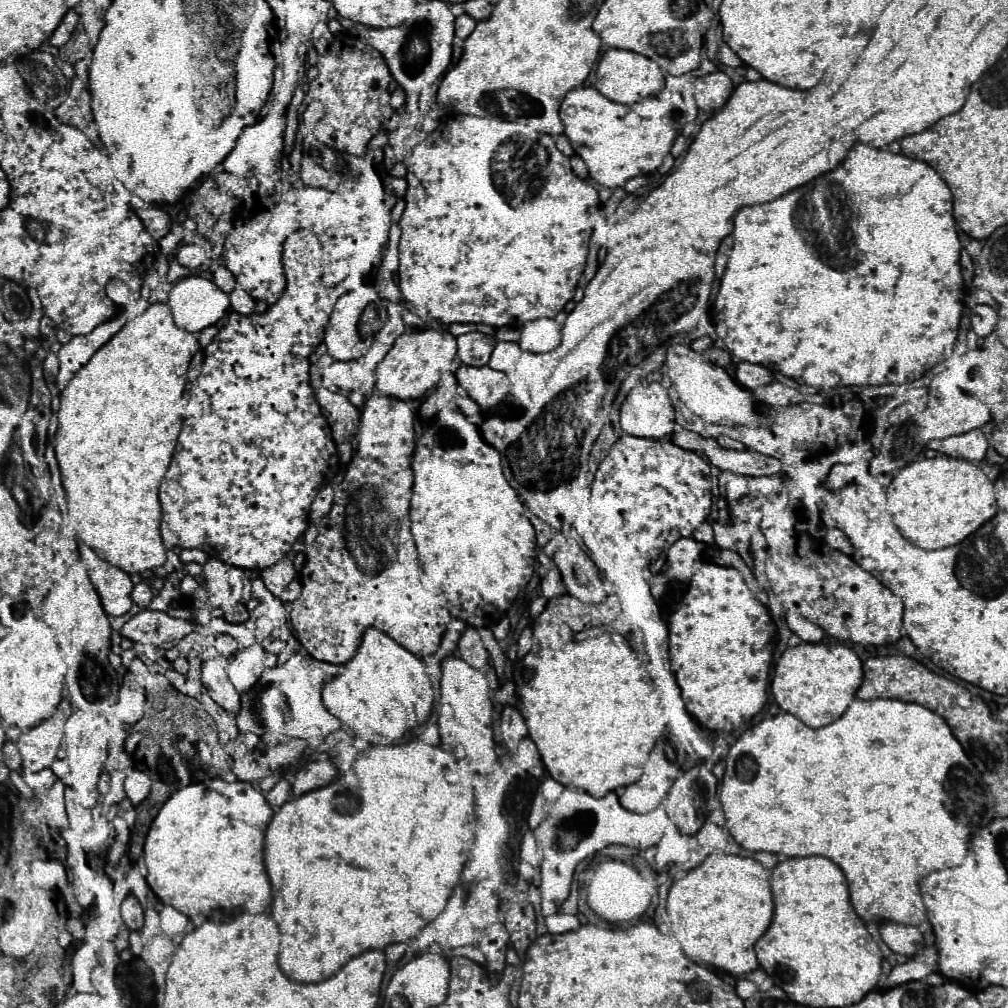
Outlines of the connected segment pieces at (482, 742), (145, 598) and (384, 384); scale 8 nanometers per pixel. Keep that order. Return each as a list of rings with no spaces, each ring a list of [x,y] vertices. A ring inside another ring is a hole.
[[[448,655],[440,665],[440,699],[437,713],[440,745],[446,751],[454,751],[456,761],[460,761],[468,771],[490,773],[496,767],[496,747],[492,731],[493,707],[490,703],[490,687],[486,677],[468,665],[458,655]]]
[[[136,581],[134,583],[134,591],[132,591],[132,601],[138,607],[148,607],[148,603],[152,601],[152,593],[150,593],[150,585],[146,581]]]
[[[428,329],[428,331],[404,333],[396,339],[386,357],[376,365],[374,389],[378,391],[378,395],[392,399],[402,399],[402,401],[422,399],[430,389],[438,385],[442,373],[450,369],[454,357],[456,357],[456,341],[446,331]]]

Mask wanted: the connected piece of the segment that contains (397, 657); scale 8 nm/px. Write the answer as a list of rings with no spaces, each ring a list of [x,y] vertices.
[[[368,627],[362,637],[358,647],[354,649],[352,657],[340,665],[342,669],[328,681],[324,683],[322,699],[328,711],[332,711],[336,717],[340,717],[352,731],[361,733],[361,738],[378,743],[380,745],[390,745],[402,738],[404,731],[413,729],[427,721],[432,707],[432,679],[428,675],[426,665],[422,659],[408,649],[400,647],[388,633]]]

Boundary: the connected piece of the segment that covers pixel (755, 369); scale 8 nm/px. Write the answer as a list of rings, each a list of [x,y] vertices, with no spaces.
[[[740,361],[736,365],[736,379],[738,383],[748,389],[748,391],[754,391],[756,387],[772,381],[772,373],[766,369],[766,367],[760,367],[756,363],[748,363],[748,361]]]

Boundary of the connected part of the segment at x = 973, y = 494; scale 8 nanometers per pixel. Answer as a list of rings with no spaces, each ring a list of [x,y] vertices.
[[[946,455],[922,459],[904,467],[890,483],[886,499],[902,535],[924,549],[948,547],[962,541],[1000,509],[994,483],[984,471],[968,459]]]

